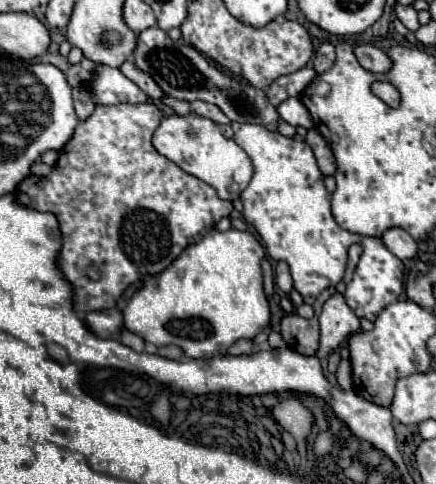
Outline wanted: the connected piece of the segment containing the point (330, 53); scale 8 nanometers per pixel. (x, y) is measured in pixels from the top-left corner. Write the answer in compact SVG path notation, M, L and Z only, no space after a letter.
M322 43L316 53L314 53L314 69L316 73L326 73L334 65L334 45L332 43Z

